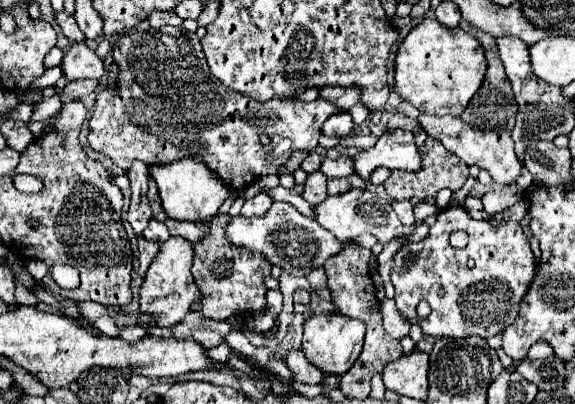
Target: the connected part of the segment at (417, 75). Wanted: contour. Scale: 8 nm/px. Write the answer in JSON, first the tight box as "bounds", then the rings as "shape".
{"bounds":[394,17,486,115],"shape":[[[428,17],[400,43],[394,63],[394,91],[428,115],[460,115],[486,73],[484,49],[470,33],[444,27]]]}

